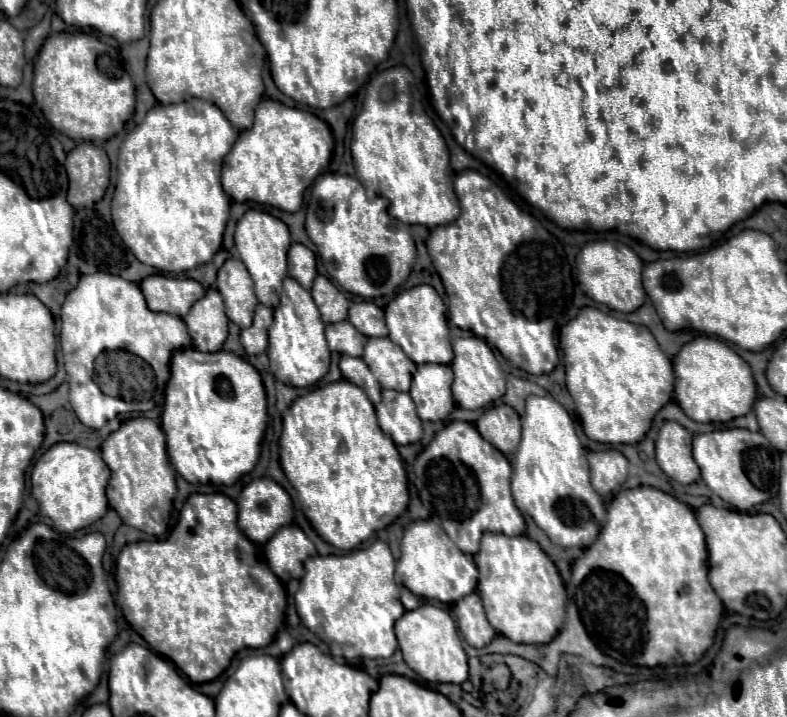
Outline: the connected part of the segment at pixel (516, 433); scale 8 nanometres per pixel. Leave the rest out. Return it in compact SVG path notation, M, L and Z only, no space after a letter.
M506 404L494 406L486 410L474 426L482 438L486 438L486 442L490 442L502 454L508 456L516 452L520 442L520 416L514 412L514 408Z

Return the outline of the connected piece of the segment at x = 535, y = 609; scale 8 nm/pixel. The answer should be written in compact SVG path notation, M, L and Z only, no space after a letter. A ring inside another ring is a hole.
M486 532L474 562L480 572L478 594L488 622L498 634L518 644L546 644L558 634L564 622L566 590L554 562L544 554L538 542L524 534L506 536Z

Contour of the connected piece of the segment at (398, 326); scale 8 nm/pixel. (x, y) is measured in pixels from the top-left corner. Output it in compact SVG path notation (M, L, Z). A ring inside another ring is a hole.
M414 286L410 290L400 292L388 306L386 306L386 324L390 330L390 340L398 344L406 356L416 364L450 364L454 358L452 344L450 344L450 330L446 322L446 306L438 292L428 286Z

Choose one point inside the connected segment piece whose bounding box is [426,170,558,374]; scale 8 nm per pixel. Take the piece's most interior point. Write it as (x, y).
(468, 254)

